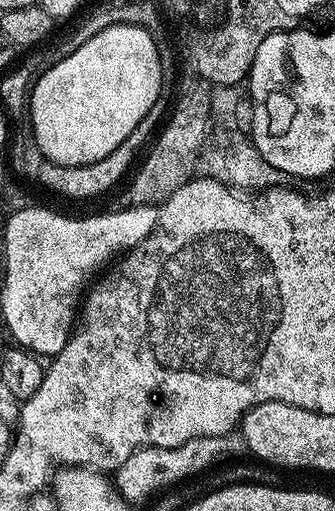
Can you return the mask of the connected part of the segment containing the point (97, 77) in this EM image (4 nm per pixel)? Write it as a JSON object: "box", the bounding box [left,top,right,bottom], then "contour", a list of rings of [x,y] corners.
{"box":[31,24,162,166],"contour":[[[112,24],[94,34],[69,57],[62,58],[54,67],[35,77],[32,89],[31,135],[36,145],[50,158],[50,162],[62,166],[82,166],[98,162],[110,154],[146,118],[151,106],[162,90],[162,66],[155,38],[140,24]]]}

